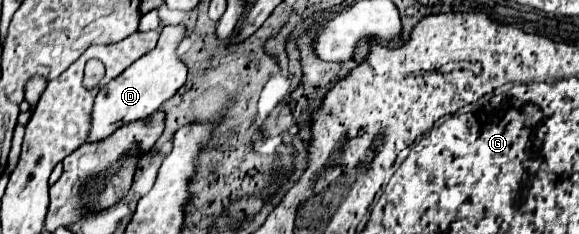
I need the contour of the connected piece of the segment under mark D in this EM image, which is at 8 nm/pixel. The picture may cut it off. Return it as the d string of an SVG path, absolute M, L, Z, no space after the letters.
M175 25L175 27L165 27L159 43L153 51L145 53L141 59L137 59L133 65L129 65L119 77L103 85L93 101L93 111L91 111L91 129L87 135L87 143L97 143L113 135L121 125L139 121L151 113L155 113L173 93L185 83L187 79L187 67L185 63L175 55L177 45L181 43L185 33L185 27Z

